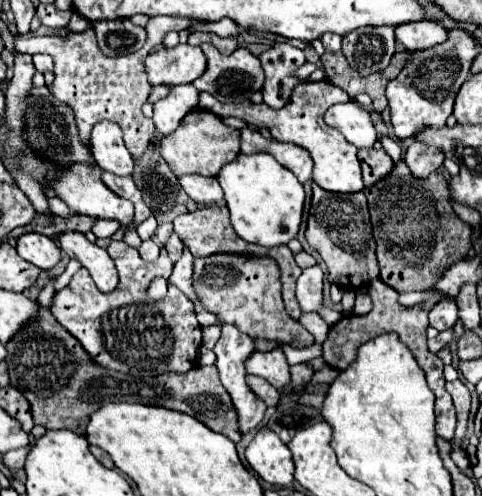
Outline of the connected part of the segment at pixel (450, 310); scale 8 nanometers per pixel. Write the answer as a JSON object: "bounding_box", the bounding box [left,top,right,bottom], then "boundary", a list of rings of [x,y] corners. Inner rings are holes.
{"bounding_box":[429,301,457,331],"boundary":[[[439,301],[435,307],[429,311],[429,325],[435,327],[437,331],[451,329],[457,323],[457,305],[453,301]]]}

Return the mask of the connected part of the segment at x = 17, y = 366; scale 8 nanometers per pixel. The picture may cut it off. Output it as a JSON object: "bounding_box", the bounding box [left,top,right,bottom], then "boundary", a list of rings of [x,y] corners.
{"bounding_box":[5,305,241,443],"boundary":[[[43,305],[39,307],[37,319],[23,325],[23,329],[19,329],[19,333],[11,337],[5,347],[5,363],[9,367],[11,385],[19,389],[29,401],[35,425],[43,425],[45,429],[71,429],[83,435],[87,417],[95,409],[99,409],[99,405],[107,405],[111,401],[127,401],[173,407],[187,415],[193,415],[211,431],[221,433],[235,443],[239,443],[241,439],[235,429],[235,407],[231,405],[231,399],[219,381],[217,369],[197,365],[187,373],[167,371],[163,375],[145,379],[135,379],[125,373],[103,369]]]}

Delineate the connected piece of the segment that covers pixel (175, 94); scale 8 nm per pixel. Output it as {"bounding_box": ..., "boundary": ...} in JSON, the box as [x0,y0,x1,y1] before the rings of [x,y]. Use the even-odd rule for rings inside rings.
{"bounding_box":[153,83,199,135],"boundary":[[[185,83],[185,85],[173,87],[171,93],[165,99],[157,101],[153,105],[153,109],[155,109],[153,123],[155,123],[157,131],[163,133],[163,135],[173,133],[179,127],[181,119],[191,109],[191,99],[189,97],[197,97],[197,95],[199,95],[199,91],[195,89],[195,85],[193,83]]]}

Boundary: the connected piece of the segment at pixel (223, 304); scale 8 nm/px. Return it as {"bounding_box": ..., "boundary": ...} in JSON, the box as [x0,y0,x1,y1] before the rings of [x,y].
{"bounding_box":[193,253,313,349],"boundary":[[[215,253],[193,261],[193,291],[199,303],[221,323],[235,325],[251,339],[271,339],[289,343],[295,349],[311,347],[313,335],[289,317],[281,295],[281,269],[273,257],[245,253]]]}

